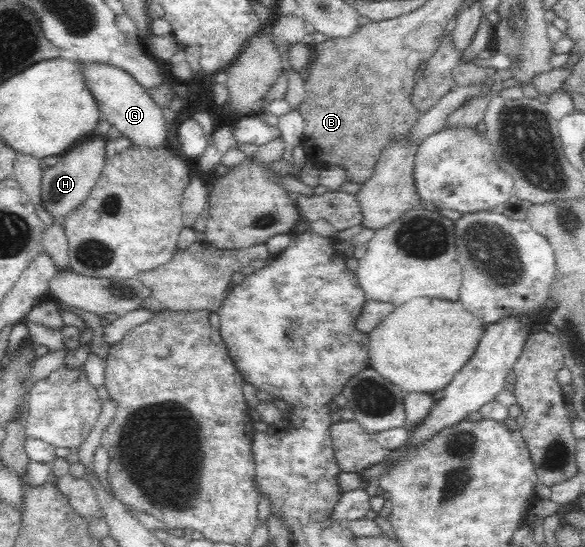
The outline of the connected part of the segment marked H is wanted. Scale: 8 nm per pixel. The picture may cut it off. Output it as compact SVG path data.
M91 136L75 143L58 155L57 164L44 170L41 180L41 205L53 215L54 219L63 222L64 216L75 210L89 196L106 163L107 141L106 137Z

